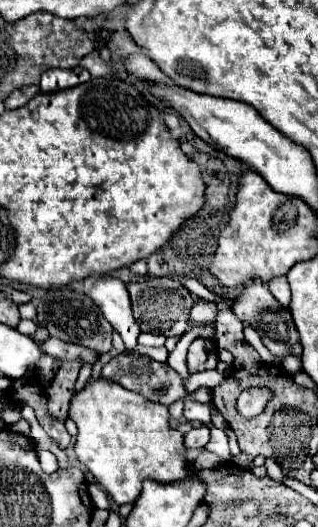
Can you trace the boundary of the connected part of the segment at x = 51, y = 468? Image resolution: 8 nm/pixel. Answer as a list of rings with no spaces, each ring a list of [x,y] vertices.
[[[37,450],[37,453],[40,465],[45,473],[51,474],[59,469],[57,459],[50,451]]]

